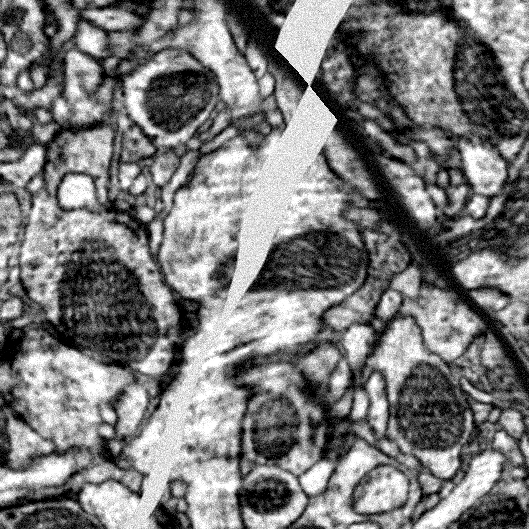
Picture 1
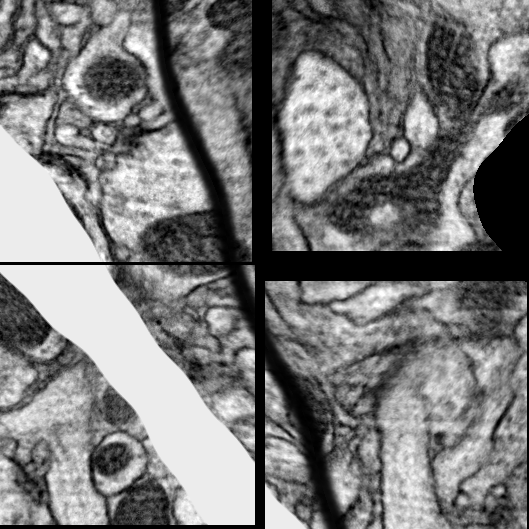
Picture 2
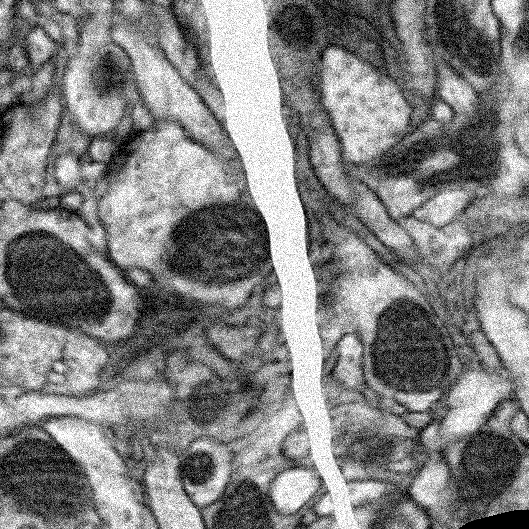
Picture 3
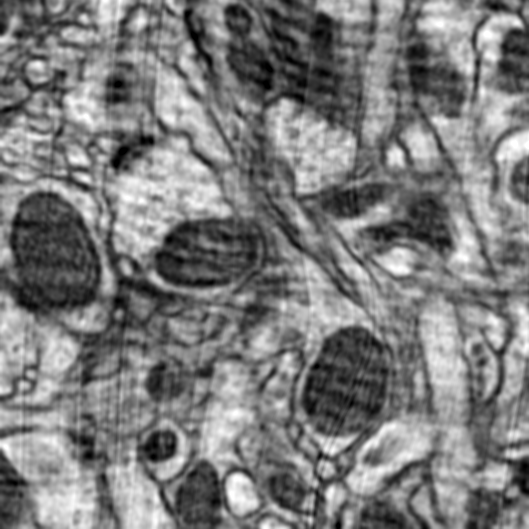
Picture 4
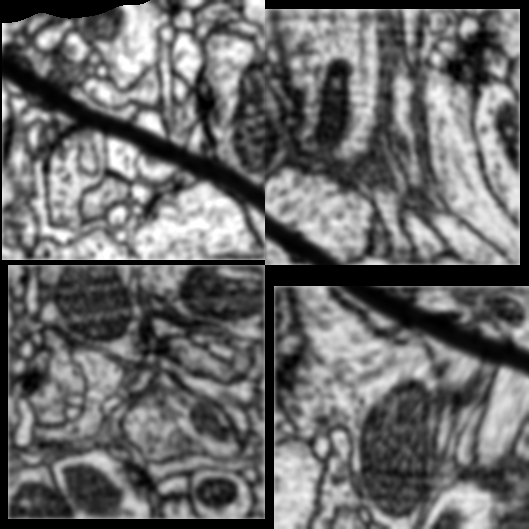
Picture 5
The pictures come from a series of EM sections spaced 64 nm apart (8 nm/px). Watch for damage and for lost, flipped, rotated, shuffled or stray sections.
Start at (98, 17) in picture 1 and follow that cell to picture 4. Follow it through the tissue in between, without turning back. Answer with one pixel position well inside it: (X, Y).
(76, 35)

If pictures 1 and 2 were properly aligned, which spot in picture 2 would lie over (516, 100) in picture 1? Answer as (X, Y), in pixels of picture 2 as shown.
(478, 74)

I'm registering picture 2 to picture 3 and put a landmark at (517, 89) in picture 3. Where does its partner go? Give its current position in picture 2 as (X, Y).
(478, 143)

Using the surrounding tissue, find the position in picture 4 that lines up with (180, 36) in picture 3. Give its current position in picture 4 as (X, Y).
(193, 43)

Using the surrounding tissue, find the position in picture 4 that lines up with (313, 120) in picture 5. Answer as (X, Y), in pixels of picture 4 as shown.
(303, 69)

